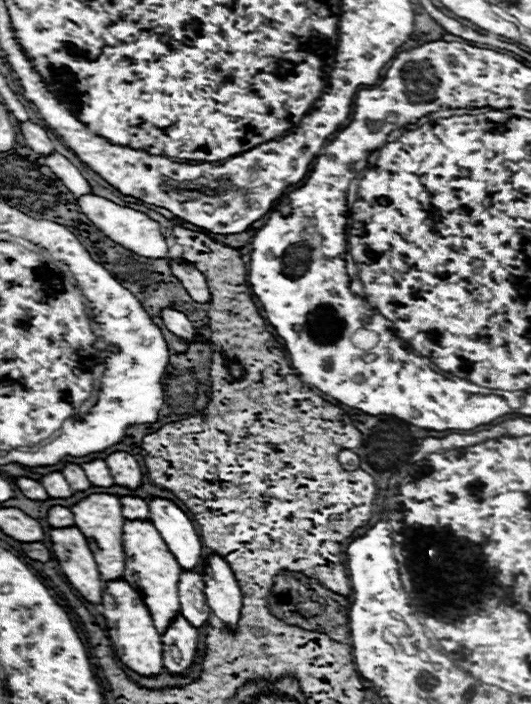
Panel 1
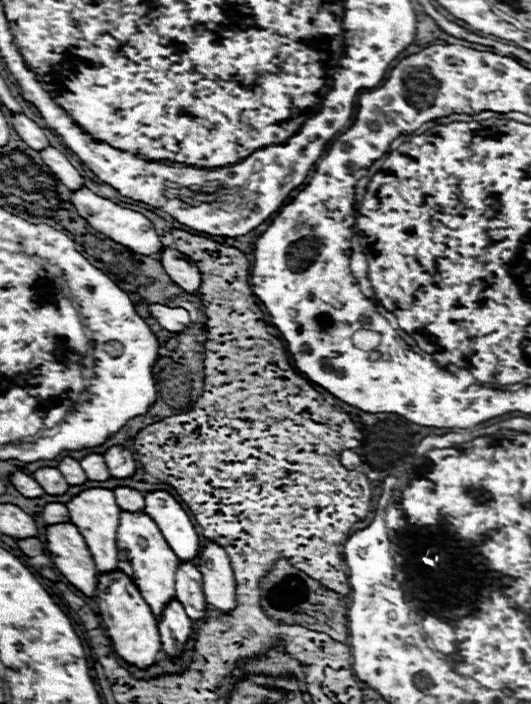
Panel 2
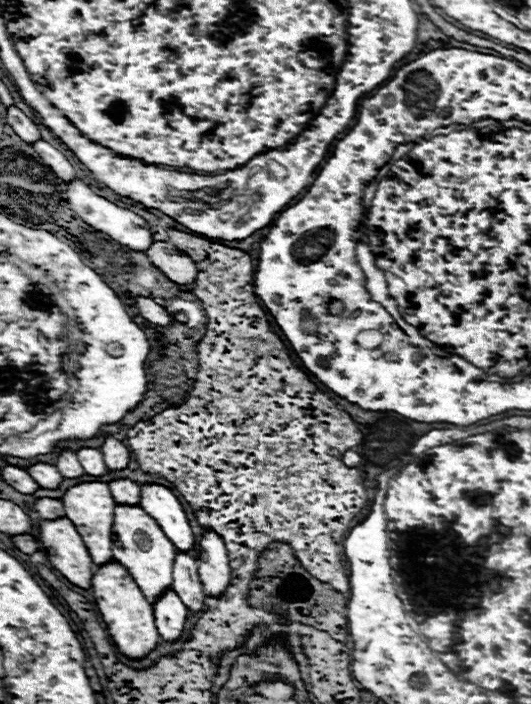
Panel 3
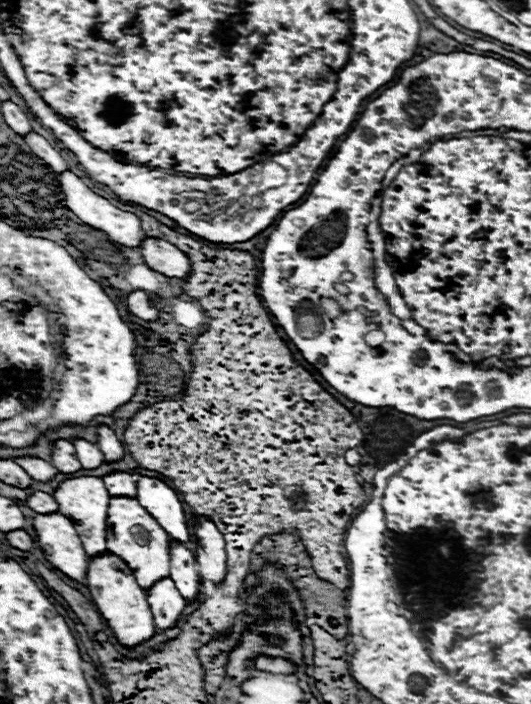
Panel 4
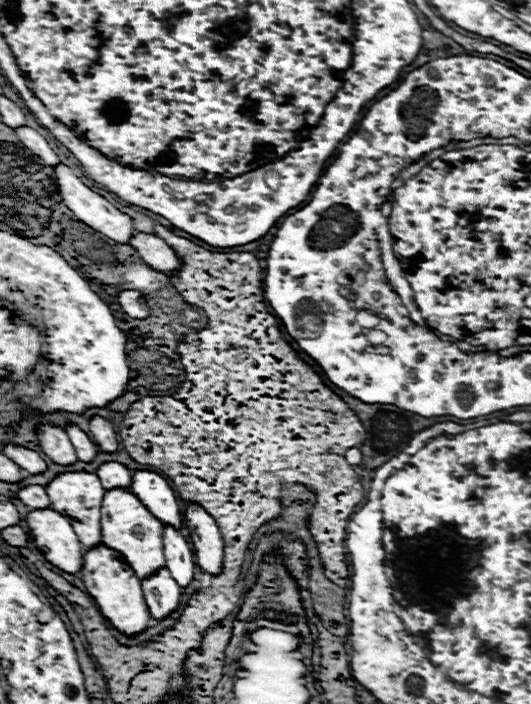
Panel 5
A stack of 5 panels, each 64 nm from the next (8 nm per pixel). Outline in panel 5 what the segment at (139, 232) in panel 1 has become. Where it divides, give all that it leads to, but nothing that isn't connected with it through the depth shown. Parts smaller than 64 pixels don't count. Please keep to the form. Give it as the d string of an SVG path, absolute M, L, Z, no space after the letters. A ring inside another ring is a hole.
M58 164L58 166L54 166L54 172L56 172L56 184L58 184L58 192L60 192L60 196L62 196L62 202L74 212L74 216L76 216L80 222L88 224L88 226L90 226L92 230L96 230L96 232L102 232L104 236L112 238L114 242L128 244L130 234L136 232L136 230L132 228L132 218L130 218L130 216L122 214L122 212L120 212L118 208L114 208L106 198L102 198L100 194L92 192L92 190L72 172L72 168L68 168L68 166L64 166L64 164Z

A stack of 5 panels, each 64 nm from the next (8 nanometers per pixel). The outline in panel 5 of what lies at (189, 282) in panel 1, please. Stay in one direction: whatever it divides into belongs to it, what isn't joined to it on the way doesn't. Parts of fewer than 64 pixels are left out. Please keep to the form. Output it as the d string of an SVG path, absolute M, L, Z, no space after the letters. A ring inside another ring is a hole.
M136 232L128 244L134 246L134 250L140 254L140 258L158 272L172 272L178 268L178 258L176 258L174 250L162 238L154 236L154 234Z

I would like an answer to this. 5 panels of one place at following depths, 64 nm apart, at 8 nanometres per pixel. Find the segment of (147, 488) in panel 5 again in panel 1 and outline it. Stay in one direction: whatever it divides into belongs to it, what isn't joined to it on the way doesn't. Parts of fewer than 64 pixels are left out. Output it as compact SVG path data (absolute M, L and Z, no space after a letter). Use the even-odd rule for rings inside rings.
M152 496L148 500L150 520L162 534L166 546L176 556L182 568L196 568L202 556L202 540L196 534L190 518L168 498Z

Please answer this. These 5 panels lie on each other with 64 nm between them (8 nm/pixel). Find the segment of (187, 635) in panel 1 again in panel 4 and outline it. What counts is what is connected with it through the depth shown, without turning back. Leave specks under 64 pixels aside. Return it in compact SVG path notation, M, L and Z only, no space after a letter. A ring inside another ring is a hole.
M170 576L158 580L156 584L146 590L146 600L150 602L150 610L154 614L154 622L158 628L172 628L186 608L182 594L176 590Z

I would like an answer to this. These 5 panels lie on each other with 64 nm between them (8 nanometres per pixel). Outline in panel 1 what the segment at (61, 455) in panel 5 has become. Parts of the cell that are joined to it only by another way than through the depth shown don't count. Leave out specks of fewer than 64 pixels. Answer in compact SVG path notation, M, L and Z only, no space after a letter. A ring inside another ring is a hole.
M66 462L64 468L62 468L62 474L64 474L64 478L68 480L68 484L70 484L72 490L86 490L86 488L90 486L84 470L82 470L78 464Z

